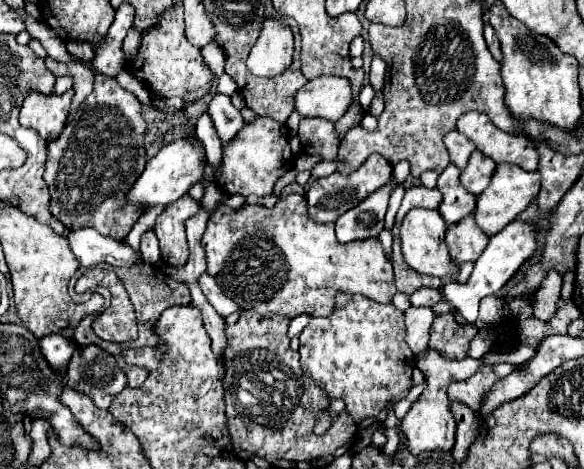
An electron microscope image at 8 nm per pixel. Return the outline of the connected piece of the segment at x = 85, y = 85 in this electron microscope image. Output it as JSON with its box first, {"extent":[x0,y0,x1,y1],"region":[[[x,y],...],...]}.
{"extent":[44,58,94,114],"region":[[[46,58],[44,60],[48,70],[54,74],[54,76],[70,76],[74,80],[74,100],[72,100],[72,106],[70,106],[70,114],[74,114],[80,106],[80,102],[84,102],[84,98],[92,92],[92,84],[94,84],[94,74],[92,70],[82,64],[82,62],[68,62],[68,64],[62,64],[62,62],[56,62],[52,58]]]}

